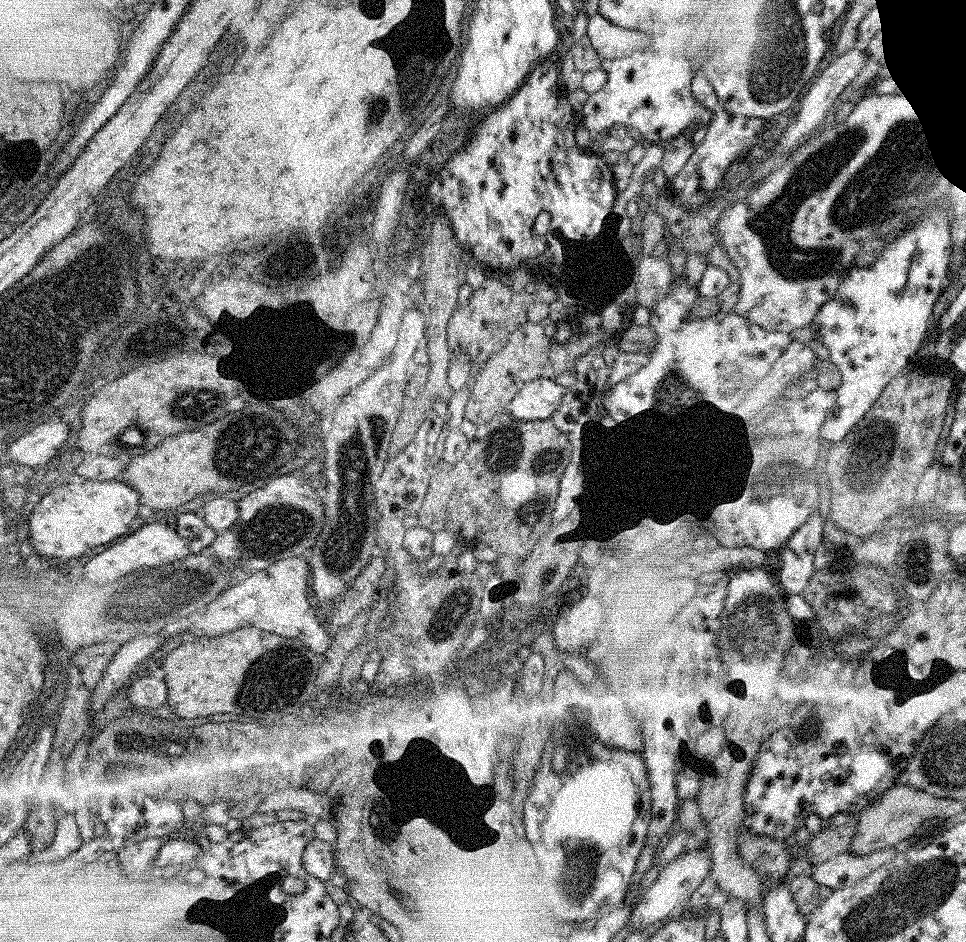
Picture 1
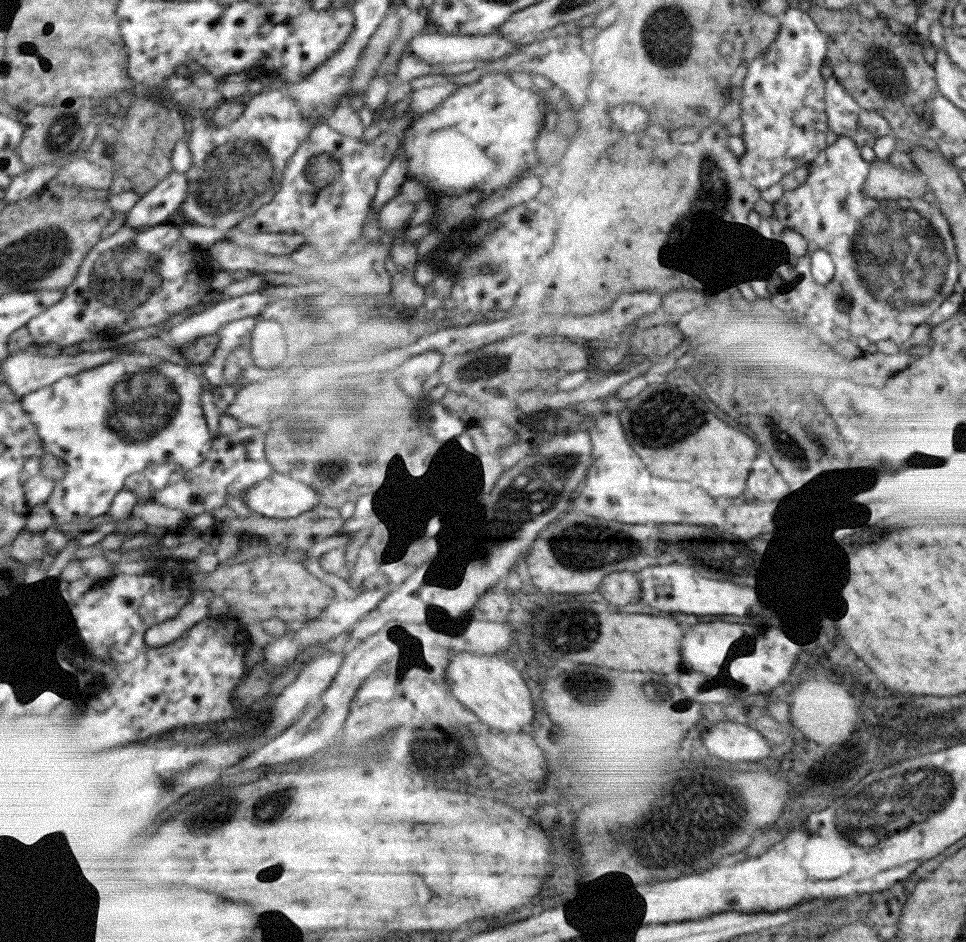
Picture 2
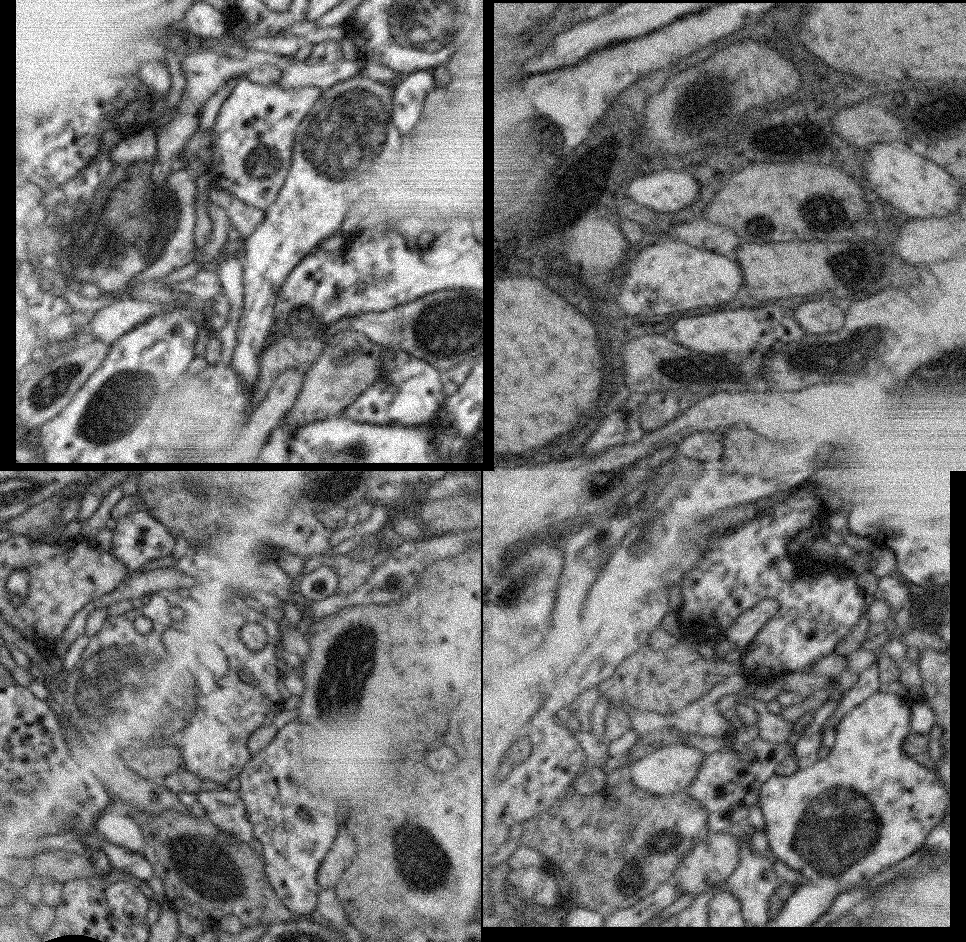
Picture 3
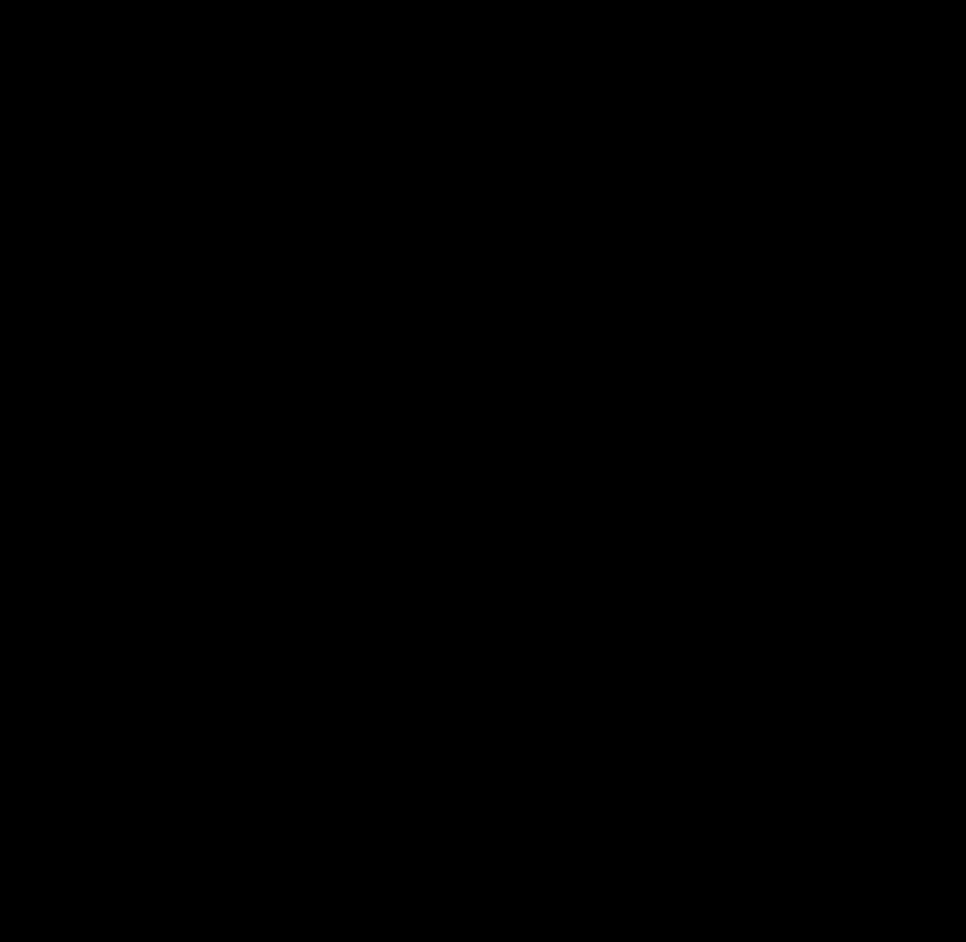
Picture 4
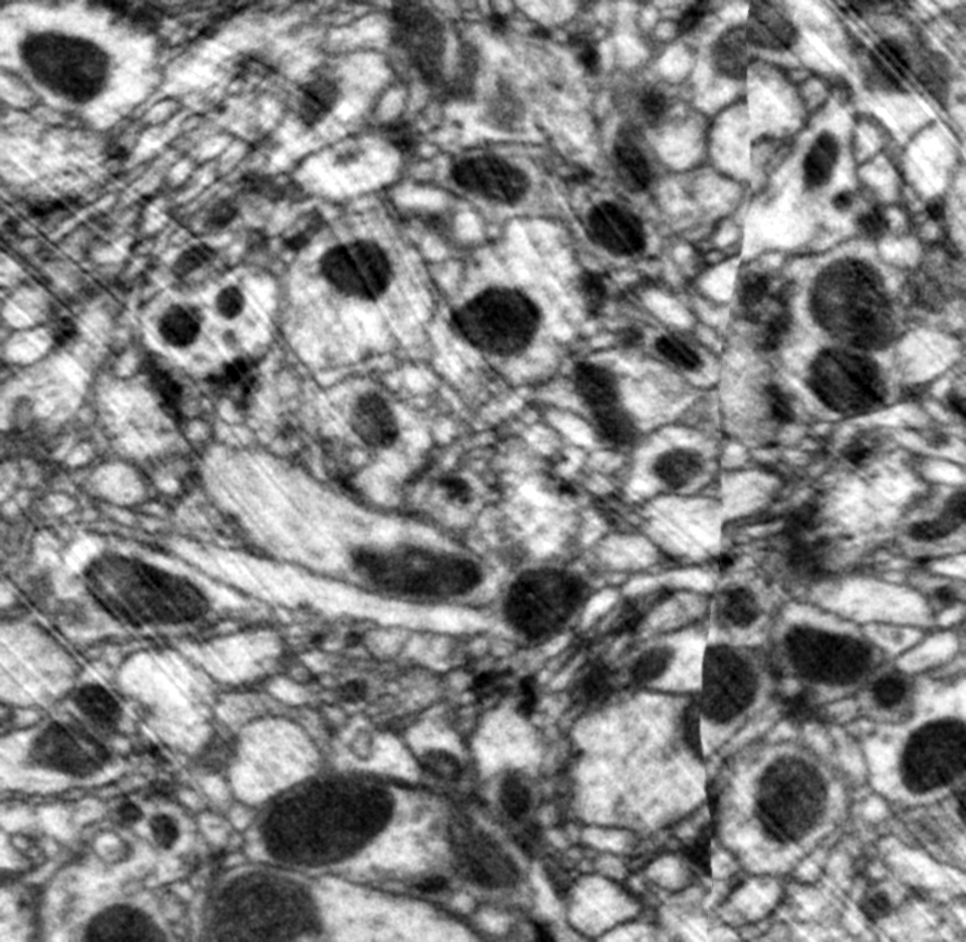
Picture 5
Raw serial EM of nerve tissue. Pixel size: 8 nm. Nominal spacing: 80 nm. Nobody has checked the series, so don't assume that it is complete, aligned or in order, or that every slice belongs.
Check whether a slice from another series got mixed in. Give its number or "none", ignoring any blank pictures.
5

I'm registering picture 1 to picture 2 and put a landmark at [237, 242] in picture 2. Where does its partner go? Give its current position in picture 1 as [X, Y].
[709, 571]

